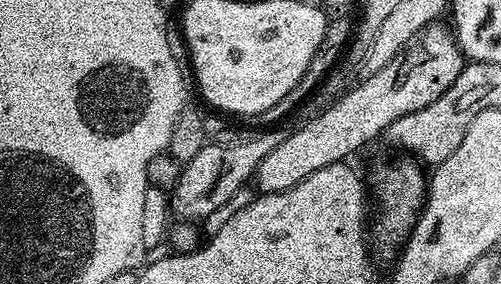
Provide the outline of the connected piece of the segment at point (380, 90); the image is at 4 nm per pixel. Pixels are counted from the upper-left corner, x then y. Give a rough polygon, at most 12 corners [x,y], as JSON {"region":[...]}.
{"region":[[435,22],[262,158],[261,193],[352,158],[442,98],[466,57]]}

